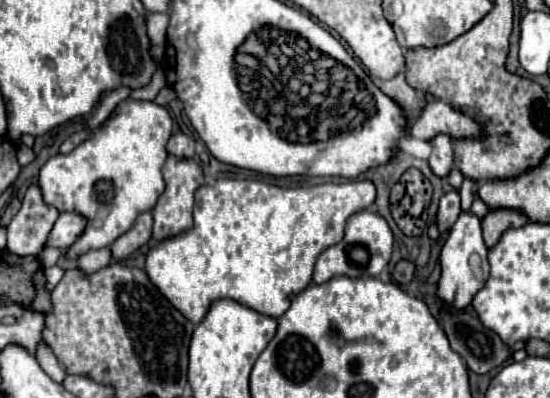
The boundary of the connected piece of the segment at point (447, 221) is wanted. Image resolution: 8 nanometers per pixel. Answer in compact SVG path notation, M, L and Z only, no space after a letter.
M451 190L447 194L443 194L441 202L439 202L439 210L435 216L435 224L439 228L439 232L449 232L451 226L457 222L461 210L459 210L459 192Z

